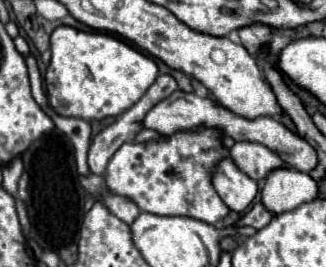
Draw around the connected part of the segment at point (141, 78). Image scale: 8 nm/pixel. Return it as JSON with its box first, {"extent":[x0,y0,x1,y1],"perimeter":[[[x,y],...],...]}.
{"extent":[45,25,157,119],"perimeter":[[[59,25],[51,33],[51,63],[45,73],[49,105],[55,113],[79,119],[115,117],[135,105],[157,79],[157,63],[119,37]]]}

